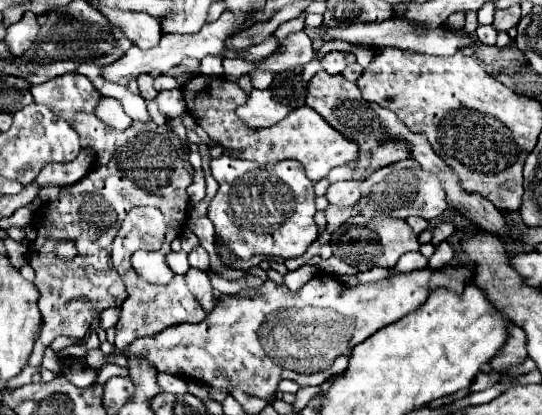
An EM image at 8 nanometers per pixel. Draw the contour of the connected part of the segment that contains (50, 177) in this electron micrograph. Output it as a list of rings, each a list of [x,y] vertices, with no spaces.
[[[81,150],[79,156],[69,162],[69,164],[49,164],[43,168],[43,172],[37,176],[35,184],[39,184],[41,188],[45,186],[69,186],[75,184],[77,180],[81,180],[93,166],[93,156],[89,150]]]

